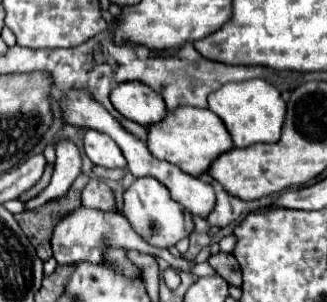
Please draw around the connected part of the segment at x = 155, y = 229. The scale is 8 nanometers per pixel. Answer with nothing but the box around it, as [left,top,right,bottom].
[123,178,193,248]

